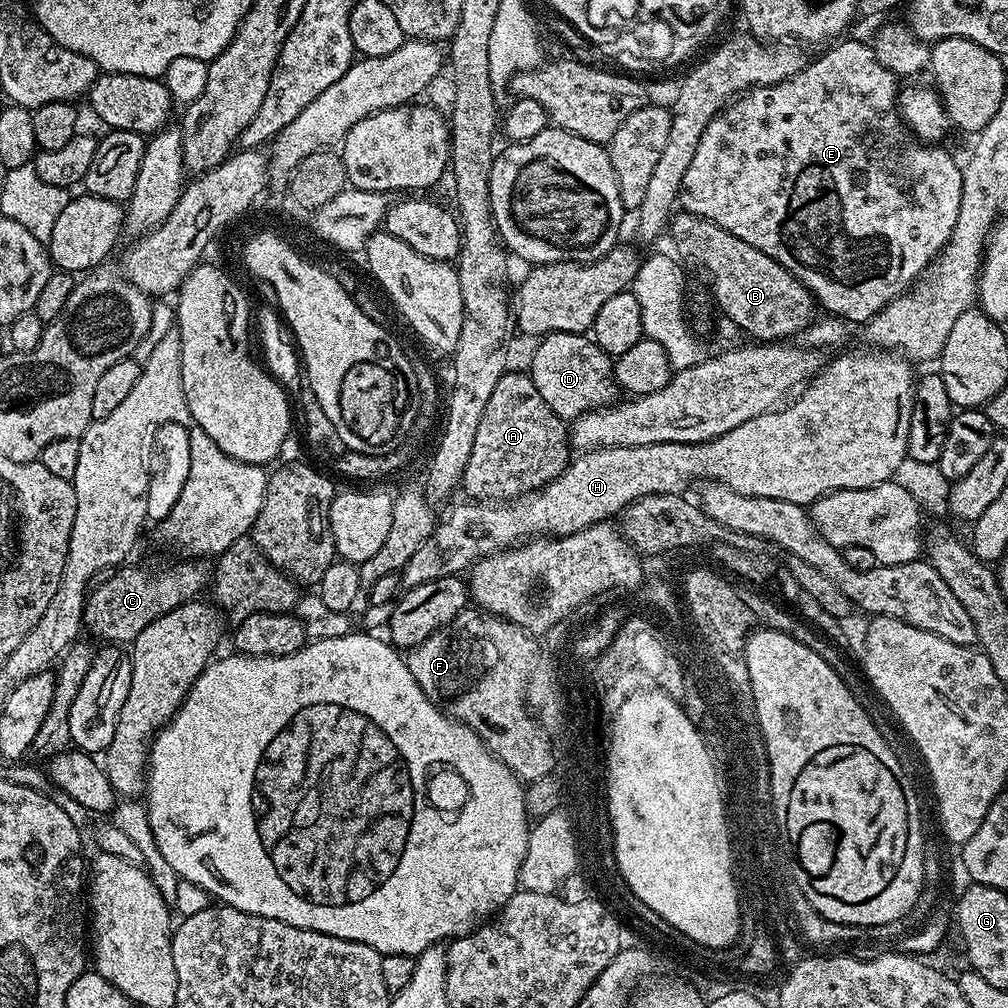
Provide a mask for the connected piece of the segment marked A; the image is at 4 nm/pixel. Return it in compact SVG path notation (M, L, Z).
M505 371L504 376L494 386L494 394L490 394L490 402L486 402L486 410L482 414L482 422L478 422L478 434L474 434L474 450L470 450L470 462L466 462L462 477L462 488L469 492L476 502L515 502L521 496L528 496L554 482L570 463L570 432L565 421L546 406L546 398L538 394L536 385L527 371Z

